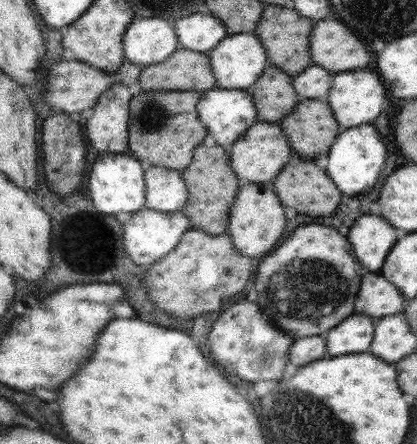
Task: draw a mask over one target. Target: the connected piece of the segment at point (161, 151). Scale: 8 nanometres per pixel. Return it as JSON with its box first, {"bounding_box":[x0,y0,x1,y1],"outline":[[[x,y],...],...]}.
{"bounding_box":[127,91,208,171],"outline":[[[140,91],[129,99],[127,149],[143,170],[156,166],[181,171],[190,163],[192,150],[208,141],[205,127],[197,118],[195,105],[199,96],[199,93],[185,91]]]}

